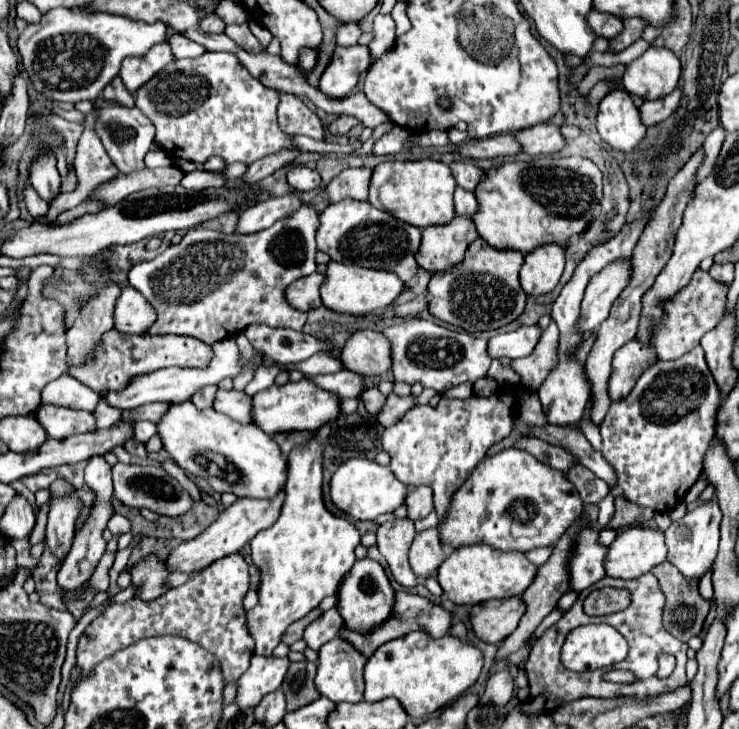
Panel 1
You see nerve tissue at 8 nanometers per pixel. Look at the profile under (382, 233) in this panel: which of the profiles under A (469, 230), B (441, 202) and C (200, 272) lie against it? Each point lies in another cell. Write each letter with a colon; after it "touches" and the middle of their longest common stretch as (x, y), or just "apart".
A: touches (418, 249)
B: touches (393, 215)
C: touches (316, 231)

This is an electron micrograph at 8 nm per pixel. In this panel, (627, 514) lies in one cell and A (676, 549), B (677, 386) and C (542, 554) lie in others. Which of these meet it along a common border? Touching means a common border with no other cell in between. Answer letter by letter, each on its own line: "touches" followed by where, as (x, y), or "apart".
A: apart
B: touches (630, 500)
C: apart

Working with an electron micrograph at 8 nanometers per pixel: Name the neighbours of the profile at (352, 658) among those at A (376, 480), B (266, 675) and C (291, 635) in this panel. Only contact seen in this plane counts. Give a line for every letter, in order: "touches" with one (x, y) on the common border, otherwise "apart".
A: apart
B: apart
C: apart

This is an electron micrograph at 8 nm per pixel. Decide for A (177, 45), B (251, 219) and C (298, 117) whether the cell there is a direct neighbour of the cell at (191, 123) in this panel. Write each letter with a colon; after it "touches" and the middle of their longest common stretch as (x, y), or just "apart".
A: touches (190, 57)
B: apart
C: touches (277, 119)

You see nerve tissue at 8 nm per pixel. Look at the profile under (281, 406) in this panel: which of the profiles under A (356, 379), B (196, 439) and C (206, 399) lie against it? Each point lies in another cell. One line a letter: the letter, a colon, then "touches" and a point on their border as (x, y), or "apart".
A: touches (323, 387)
B: touches (261, 429)
C: apart

